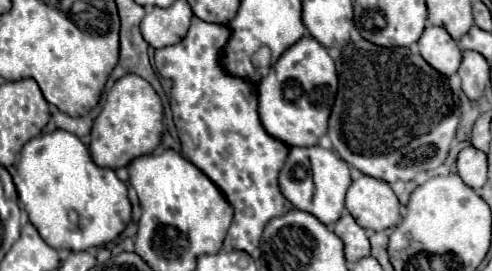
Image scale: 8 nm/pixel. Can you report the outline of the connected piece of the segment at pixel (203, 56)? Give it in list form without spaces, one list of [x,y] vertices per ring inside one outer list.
[[[194,16],[188,34],[178,44],[156,50],[154,64],[160,76],[172,80],[170,104],[184,156],[196,164],[234,206],[234,220],[226,234],[224,250],[254,254],[268,220],[292,210],[292,204],[278,188],[278,172],[290,148],[270,136],[260,124],[256,84],[224,70],[222,54],[230,34],[226,24],[210,24]]]

